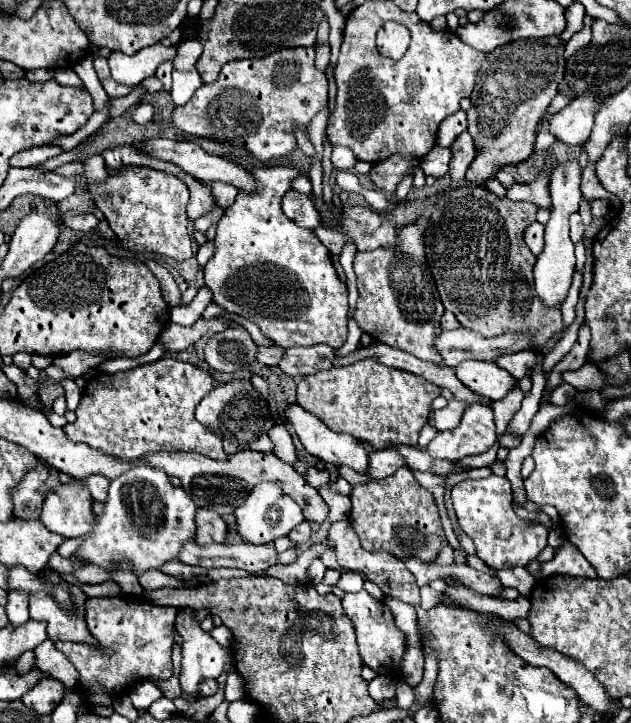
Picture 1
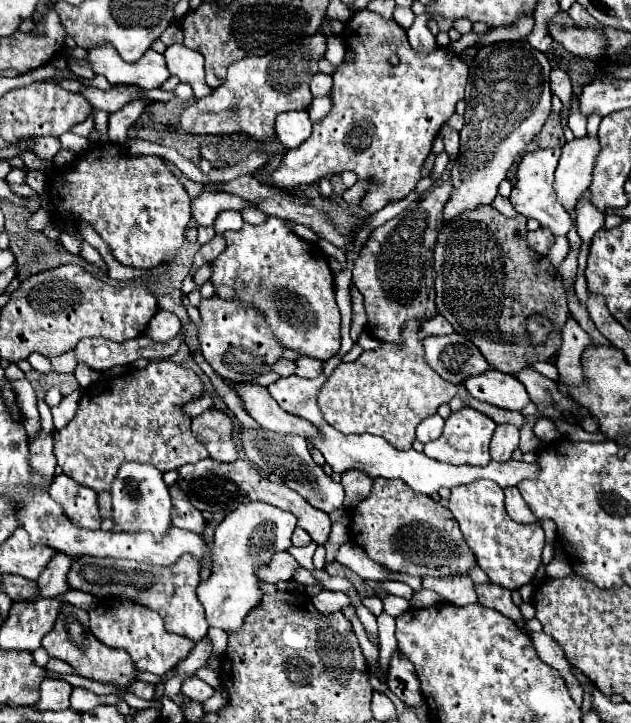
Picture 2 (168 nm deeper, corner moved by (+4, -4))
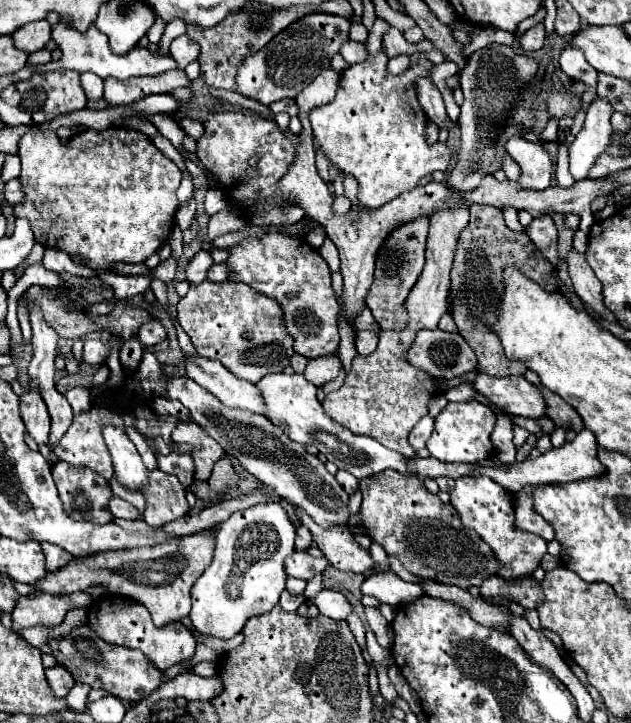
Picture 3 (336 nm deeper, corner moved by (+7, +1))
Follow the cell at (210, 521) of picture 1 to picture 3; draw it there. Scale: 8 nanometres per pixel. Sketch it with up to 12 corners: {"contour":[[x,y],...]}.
{"contour":[[153,470],[143,520],[149,526],[187,516],[177,476]]}

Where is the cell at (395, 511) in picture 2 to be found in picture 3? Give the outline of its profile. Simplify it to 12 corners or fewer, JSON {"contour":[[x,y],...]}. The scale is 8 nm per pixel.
{"contour":[[363,478],[359,518],[409,572],[459,588],[493,550],[421,480]]}

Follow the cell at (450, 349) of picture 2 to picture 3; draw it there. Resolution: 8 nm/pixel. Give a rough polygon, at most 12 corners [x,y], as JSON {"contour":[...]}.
{"contour":[[421,330],[413,366],[437,378],[477,368],[459,332]]}

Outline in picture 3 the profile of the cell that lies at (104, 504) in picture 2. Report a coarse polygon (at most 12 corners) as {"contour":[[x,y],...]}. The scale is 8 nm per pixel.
{"contour":[[119,496],[109,500],[109,510],[115,518],[137,520],[135,506]]}

